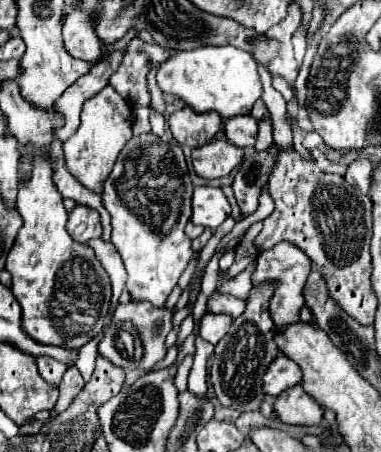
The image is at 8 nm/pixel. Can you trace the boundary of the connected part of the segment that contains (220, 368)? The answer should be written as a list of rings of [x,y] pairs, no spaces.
[[[260,282],[258,286],[254,286],[246,298],[246,310],[238,318],[234,318],[230,332],[216,344],[214,360],[210,366],[210,382],[216,390],[218,400],[226,408],[236,408],[242,412],[258,410],[264,400],[260,380],[262,380],[264,368],[268,368],[268,364],[280,352],[274,342],[276,326],[268,312],[268,304],[274,294],[274,288],[276,288],[276,282]]]

